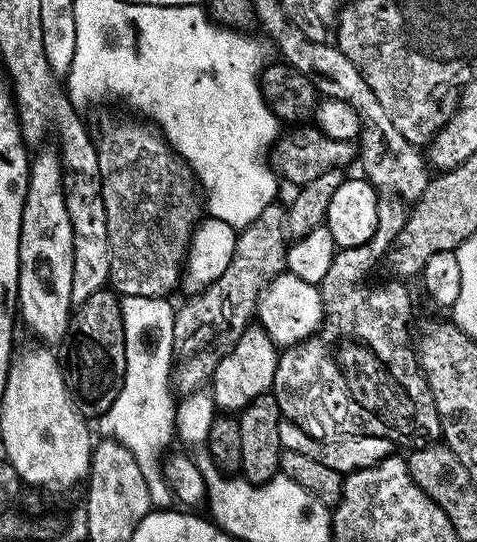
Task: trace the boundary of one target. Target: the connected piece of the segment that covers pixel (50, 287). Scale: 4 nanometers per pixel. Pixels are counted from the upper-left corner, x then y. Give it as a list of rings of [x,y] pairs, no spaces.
[[[45,149],[32,156],[28,164],[25,205],[22,207],[21,239],[18,243],[18,299],[17,307],[23,324],[46,346],[60,344],[67,336],[68,323],[73,312],[73,225],[65,206],[63,163],[58,150]]]

